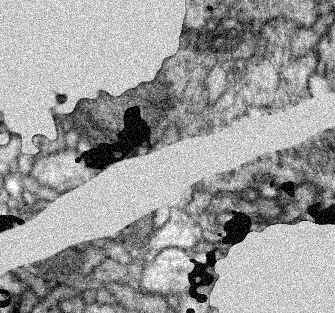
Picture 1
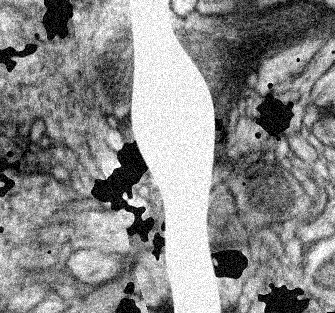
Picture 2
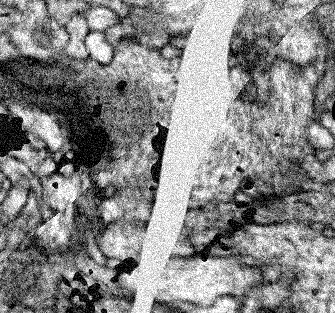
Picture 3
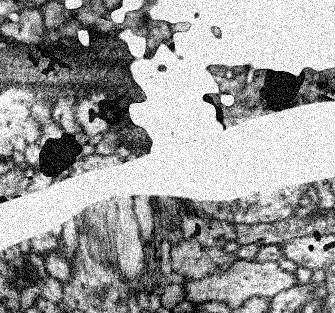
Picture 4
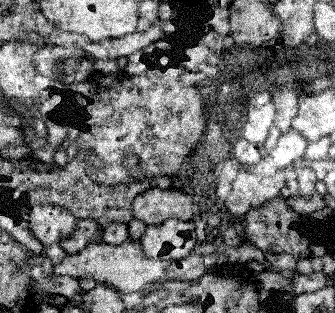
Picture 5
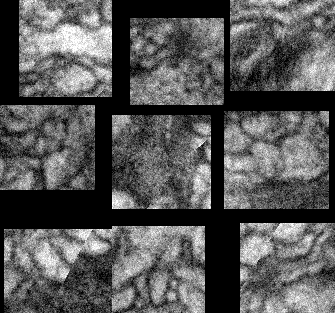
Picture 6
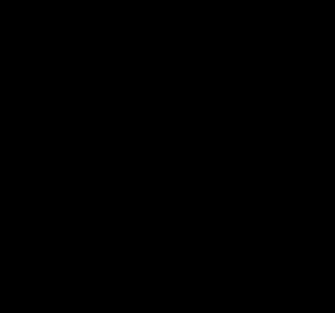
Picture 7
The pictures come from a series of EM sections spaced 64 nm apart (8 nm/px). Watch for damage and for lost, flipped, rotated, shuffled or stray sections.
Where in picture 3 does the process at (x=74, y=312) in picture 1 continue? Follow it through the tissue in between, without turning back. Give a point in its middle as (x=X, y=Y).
(x=24, y=277)

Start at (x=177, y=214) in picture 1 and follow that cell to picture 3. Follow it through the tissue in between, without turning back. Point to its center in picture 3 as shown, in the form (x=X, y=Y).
(x=122, y=242)

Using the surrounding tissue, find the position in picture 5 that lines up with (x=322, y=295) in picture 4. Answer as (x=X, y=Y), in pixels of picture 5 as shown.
(x=38, y=281)

